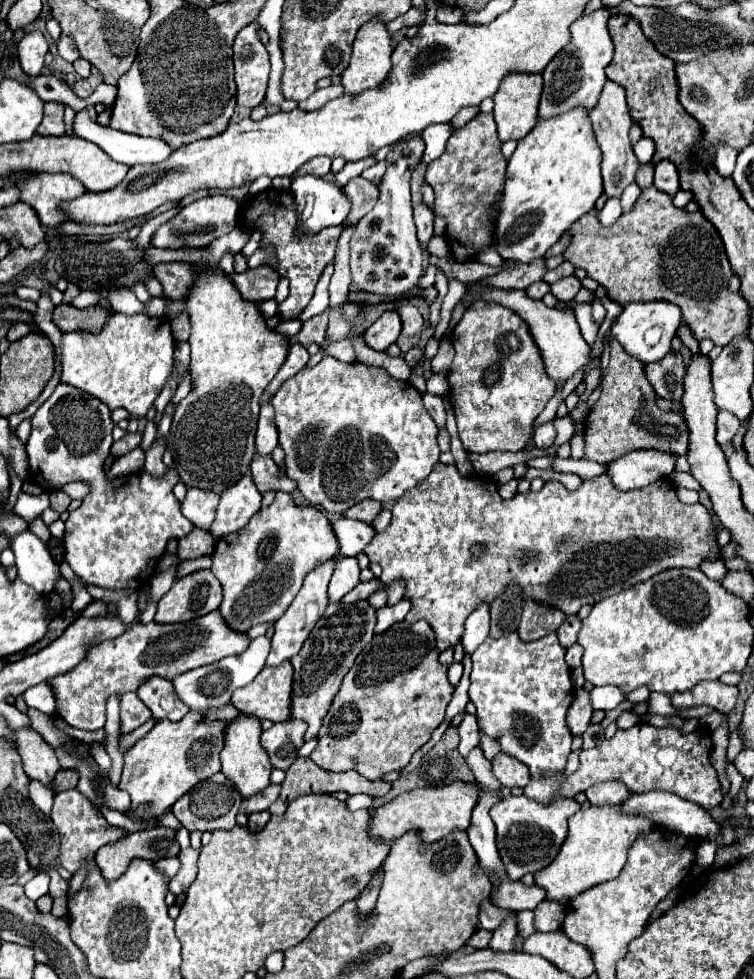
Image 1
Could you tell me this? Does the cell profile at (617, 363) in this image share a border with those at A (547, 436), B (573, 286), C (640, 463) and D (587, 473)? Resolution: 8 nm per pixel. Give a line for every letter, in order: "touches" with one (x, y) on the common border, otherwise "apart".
A: apart
B: apart
C: touches (643, 450)
D: touches (594, 461)

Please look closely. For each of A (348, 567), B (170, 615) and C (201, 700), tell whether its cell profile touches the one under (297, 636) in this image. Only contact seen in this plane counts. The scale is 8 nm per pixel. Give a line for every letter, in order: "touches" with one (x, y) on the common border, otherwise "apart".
A: touches (329, 581)
B: apart
C: touches (268, 651)

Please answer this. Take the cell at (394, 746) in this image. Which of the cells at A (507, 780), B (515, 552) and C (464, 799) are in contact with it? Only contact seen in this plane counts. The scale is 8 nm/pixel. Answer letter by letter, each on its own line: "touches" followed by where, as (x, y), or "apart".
A: apart
B: touches (428, 627)
C: apart

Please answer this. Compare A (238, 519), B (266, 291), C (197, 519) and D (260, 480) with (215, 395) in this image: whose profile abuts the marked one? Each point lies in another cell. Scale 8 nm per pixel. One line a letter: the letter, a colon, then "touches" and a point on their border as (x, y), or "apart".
A: touches (235, 483)
B: touches (239, 291)
C: touches (205, 490)
D: touches (250, 463)

